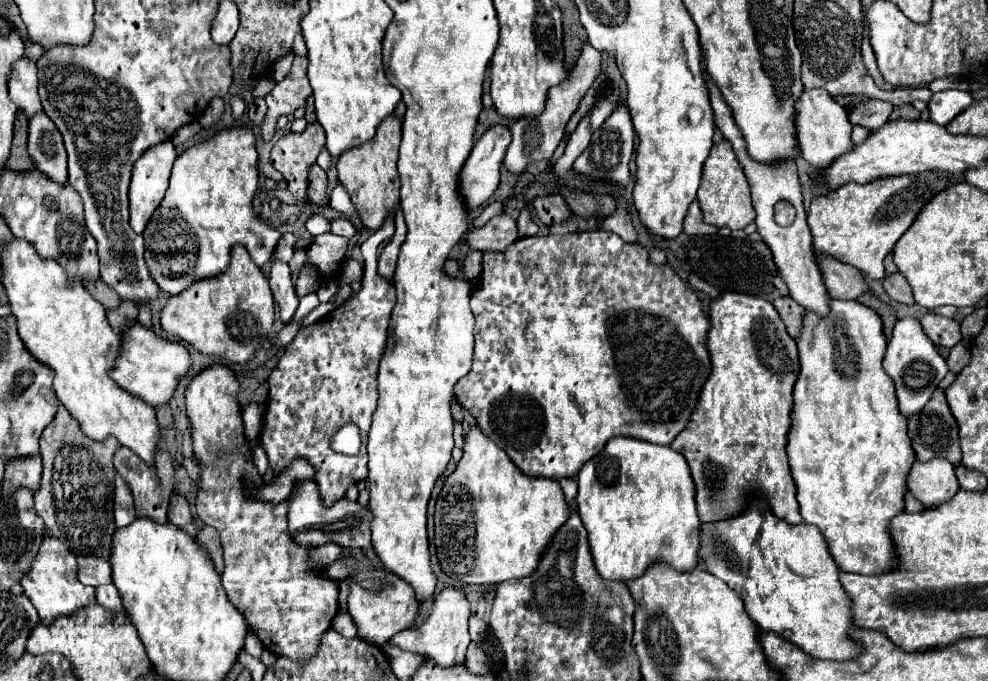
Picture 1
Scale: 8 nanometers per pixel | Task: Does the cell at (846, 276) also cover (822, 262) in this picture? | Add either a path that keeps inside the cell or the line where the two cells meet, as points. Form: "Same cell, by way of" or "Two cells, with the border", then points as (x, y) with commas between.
Same cell, by way of (845, 275)

